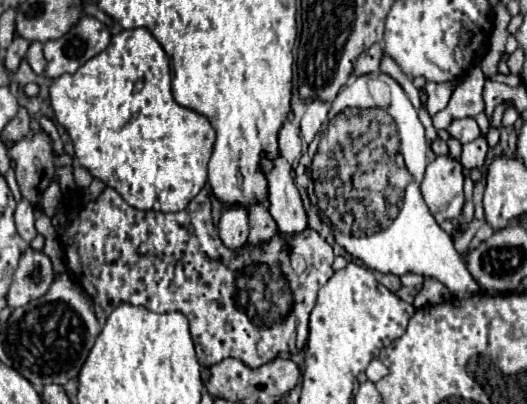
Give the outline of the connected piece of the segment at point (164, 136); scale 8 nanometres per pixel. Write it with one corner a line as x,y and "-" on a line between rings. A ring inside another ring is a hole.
146,28
122,30
104,52
88,60
74,74
64,74
54,80
50,100
58,124
62,124
72,138
72,168
77,161
94,178
114,188
130,206
138,210
178,212
206,186
206,166
214,150
214,128
204,116
174,102
170,90
170,60
-
138,80
144,80
144,88
134,92

